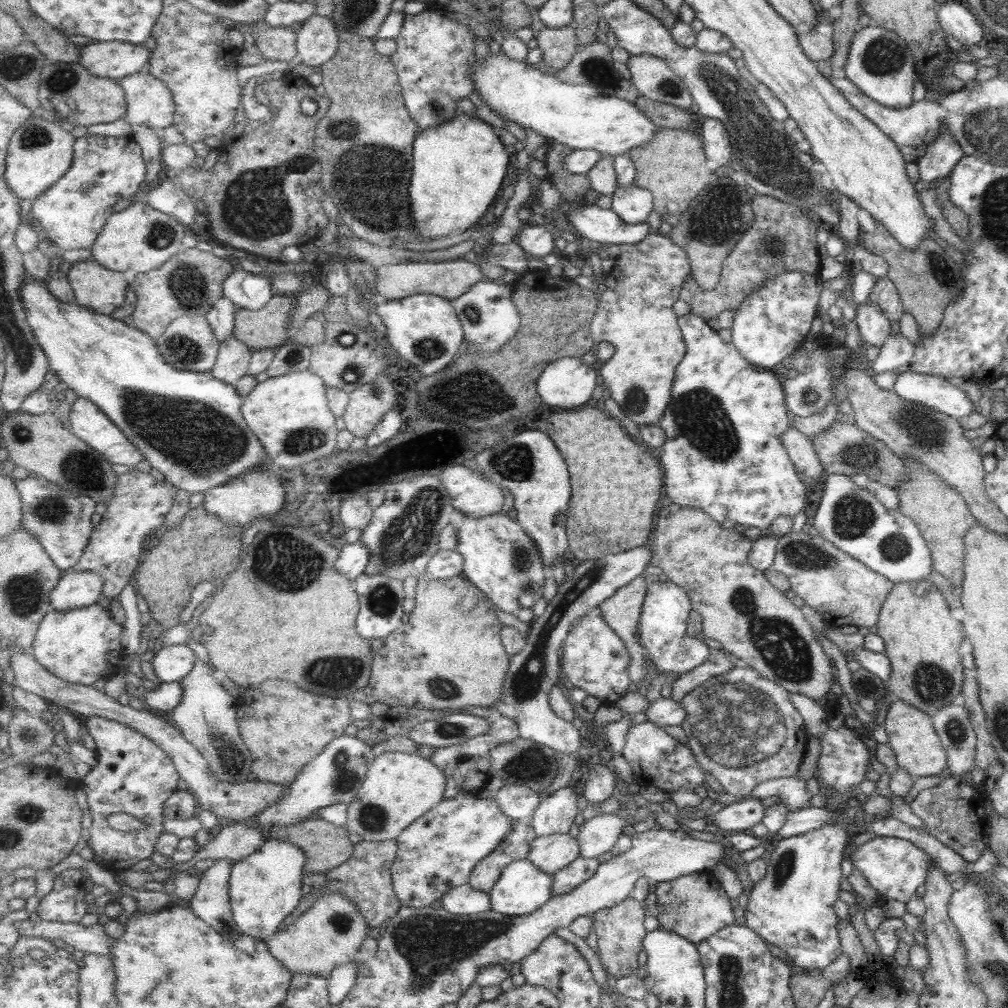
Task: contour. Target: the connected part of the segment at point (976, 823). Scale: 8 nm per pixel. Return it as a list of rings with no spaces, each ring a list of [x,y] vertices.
[[[943,774],[939,784],[919,791],[909,806],[911,812],[923,821],[925,832],[973,863],[987,847],[989,824],[984,814],[986,802],[985,794],[972,787],[969,778],[954,779]]]

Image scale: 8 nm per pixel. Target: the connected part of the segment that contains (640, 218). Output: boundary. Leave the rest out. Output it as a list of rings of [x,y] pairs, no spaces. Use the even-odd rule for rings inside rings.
[[[636,184],[619,186],[611,208],[629,224],[645,223],[654,210],[653,192]]]

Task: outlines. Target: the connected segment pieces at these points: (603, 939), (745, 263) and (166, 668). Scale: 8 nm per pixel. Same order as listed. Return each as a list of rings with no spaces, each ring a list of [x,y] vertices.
[[[632,897],[612,908],[598,910],[591,915],[593,918],[593,929],[596,936],[599,958],[603,968],[608,974],[618,979],[621,977],[635,976],[639,968],[639,952],[644,950],[644,939],[647,937],[645,930],[646,911],[644,907]]]
[[[756,194],[749,197],[749,201],[754,210],[754,222],[722,262],[717,286],[703,290],[693,282],[690,274],[683,285],[680,299],[688,302],[691,312],[703,317],[703,320],[716,318],[727,309],[735,311],[751,291],[781,272],[797,270],[818,278],[820,258],[817,255],[815,230],[820,222],[809,213],[771,196]]]
[[[171,644],[155,651],[150,663],[161,682],[177,682],[185,679],[198,660],[194,649],[187,644]]]

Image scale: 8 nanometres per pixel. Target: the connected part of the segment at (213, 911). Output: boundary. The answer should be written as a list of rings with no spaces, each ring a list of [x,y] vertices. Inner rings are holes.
[[[223,858],[199,873],[200,886],[190,901],[196,916],[207,921],[225,939],[232,941],[244,935],[235,922],[230,898],[230,879],[235,864],[235,861]]]

